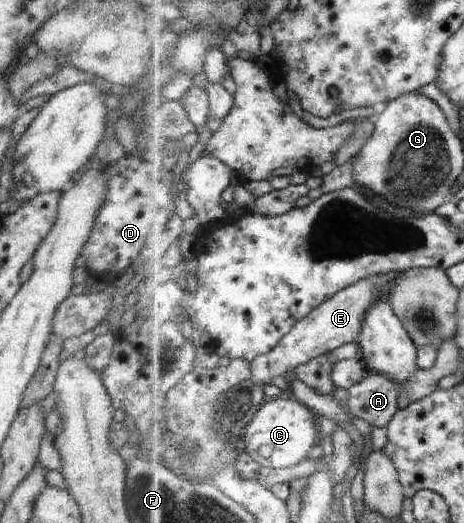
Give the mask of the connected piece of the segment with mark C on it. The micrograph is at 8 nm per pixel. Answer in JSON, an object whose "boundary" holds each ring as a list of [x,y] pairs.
{"boundary":[[[277,397],[268,399],[256,413],[254,421],[250,423],[248,434],[242,440],[242,445],[261,466],[281,469],[307,461],[318,443],[318,437],[320,433],[312,409],[295,397],[291,399]]]}

